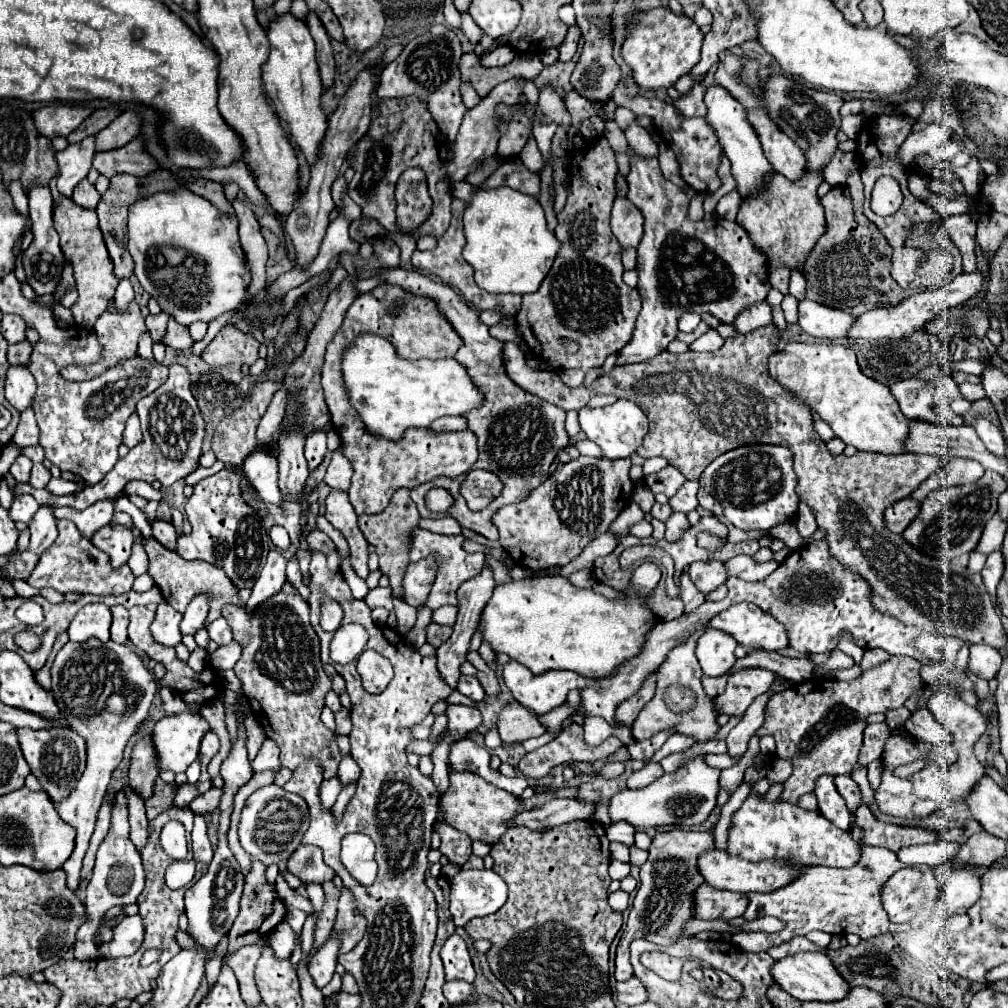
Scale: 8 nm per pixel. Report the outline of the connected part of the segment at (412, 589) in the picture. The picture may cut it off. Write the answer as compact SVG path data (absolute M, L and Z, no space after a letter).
M432 557L422 559L418 563L410 563L402 579L402 593L400 593L402 601L406 601L412 607L424 605L428 591L432 587L432 581L436 577L436 571L438 571L438 565Z

